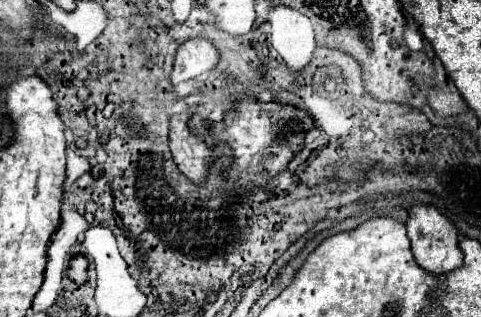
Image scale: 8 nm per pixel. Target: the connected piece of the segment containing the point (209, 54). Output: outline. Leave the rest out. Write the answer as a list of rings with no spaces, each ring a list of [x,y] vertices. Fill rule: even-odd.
[[[193,38],[179,46],[175,66],[171,72],[171,82],[179,84],[191,80],[203,72],[209,72],[219,60],[217,50],[205,38]]]

